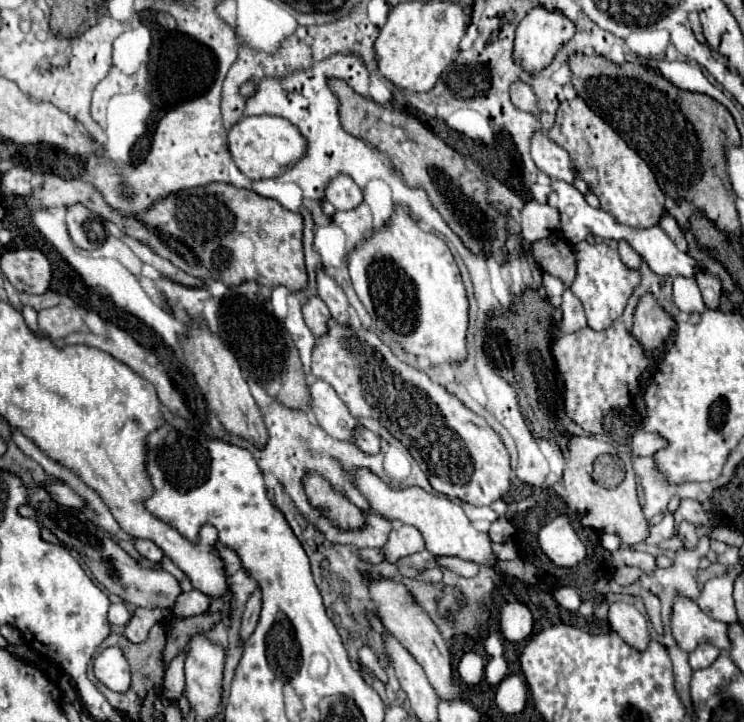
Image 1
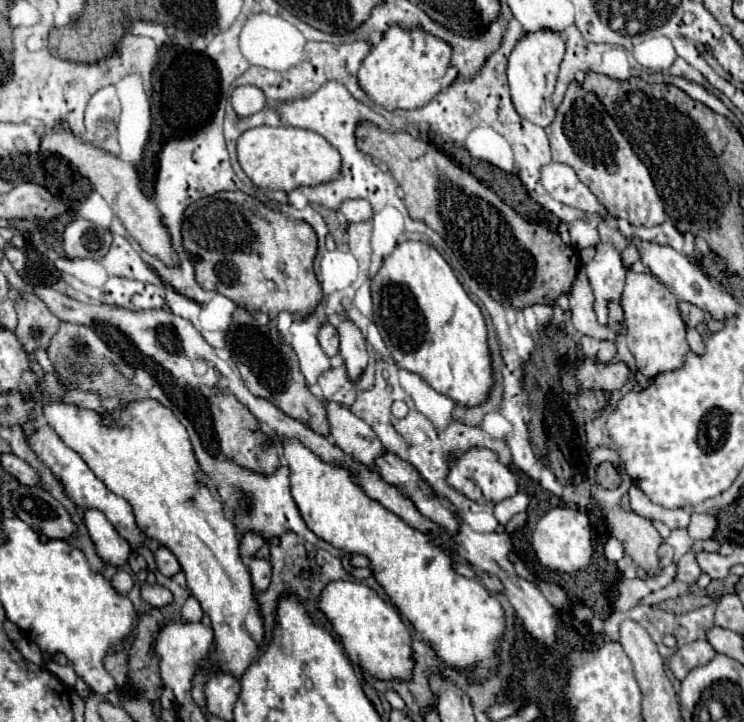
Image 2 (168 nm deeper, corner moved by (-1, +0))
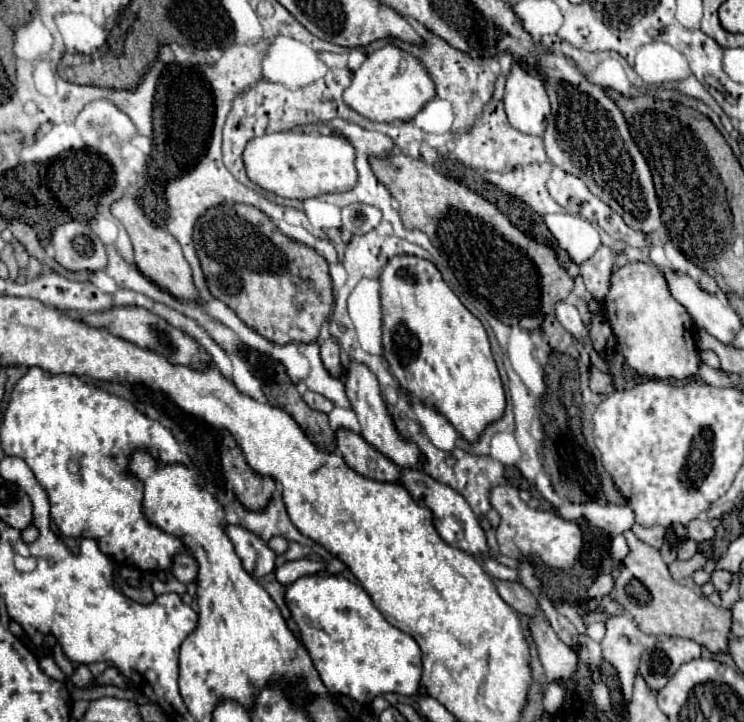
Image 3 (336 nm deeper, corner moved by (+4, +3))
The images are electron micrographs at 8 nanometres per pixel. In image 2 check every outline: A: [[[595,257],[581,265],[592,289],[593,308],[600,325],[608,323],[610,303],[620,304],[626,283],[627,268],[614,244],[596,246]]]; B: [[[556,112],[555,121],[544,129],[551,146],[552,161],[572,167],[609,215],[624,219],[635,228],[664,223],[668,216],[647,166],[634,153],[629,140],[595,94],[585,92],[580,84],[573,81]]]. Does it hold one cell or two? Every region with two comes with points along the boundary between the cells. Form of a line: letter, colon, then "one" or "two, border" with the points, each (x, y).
A: one
B: one

